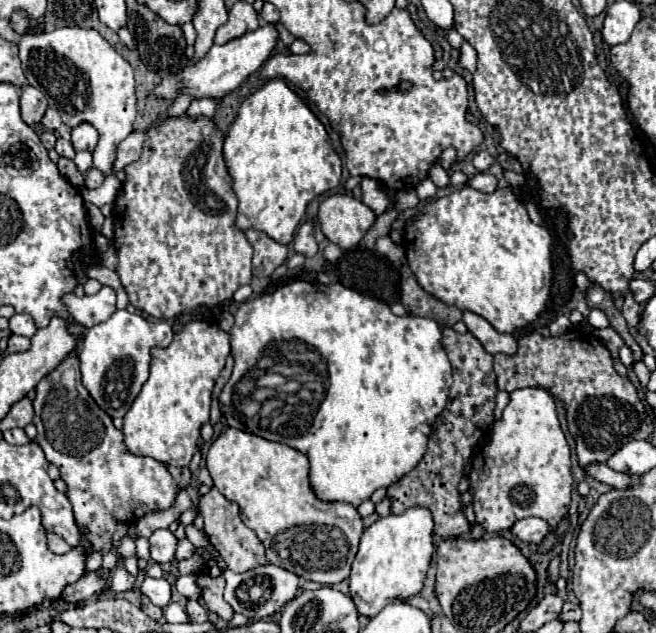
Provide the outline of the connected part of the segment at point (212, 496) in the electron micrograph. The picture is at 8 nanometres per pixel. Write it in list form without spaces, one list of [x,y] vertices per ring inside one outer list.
[[[211,488],[205,496],[201,496],[199,512],[205,522],[205,534],[209,536],[211,544],[219,550],[221,558],[225,560],[225,564],[231,572],[247,572],[247,570],[267,564],[265,548],[263,548],[261,540],[257,538],[257,534],[243,524],[243,520],[239,516],[239,506],[235,502],[227,500],[221,492],[217,492],[217,488]]]

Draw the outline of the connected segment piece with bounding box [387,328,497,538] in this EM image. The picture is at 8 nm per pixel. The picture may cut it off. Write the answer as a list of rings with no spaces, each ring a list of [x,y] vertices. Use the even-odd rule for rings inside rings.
[[[443,328],[441,344],[453,366],[453,386],[449,390],[447,406],[433,424],[423,460],[397,484],[391,484],[387,488],[387,496],[391,500],[391,514],[401,514],[411,506],[425,506],[433,512],[435,534],[441,538],[455,538],[471,532],[471,524],[459,510],[461,498],[457,486],[463,478],[463,470],[473,448],[493,422],[497,382],[493,372],[493,356],[485,352],[481,342],[471,332],[457,334],[453,328]]]

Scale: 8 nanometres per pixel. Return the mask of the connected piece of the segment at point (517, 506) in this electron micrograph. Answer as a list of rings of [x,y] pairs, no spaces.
[[[521,388],[511,392],[503,416],[491,424],[489,442],[485,444],[481,454],[473,458],[473,466],[469,472],[469,494],[473,496],[471,506],[477,516],[477,522],[485,528],[487,534],[509,530],[517,520],[529,516],[545,518],[549,526],[555,528],[569,510],[571,490],[571,448],[561,430],[553,396],[545,388]]]

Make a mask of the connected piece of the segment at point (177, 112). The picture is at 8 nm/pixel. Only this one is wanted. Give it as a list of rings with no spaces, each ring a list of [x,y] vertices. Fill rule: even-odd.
[[[181,92],[181,96],[175,100],[175,104],[169,110],[169,116],[181,116],[187,112],[189,104],[193,102],[193,96],[189,96],[189,92]]]

